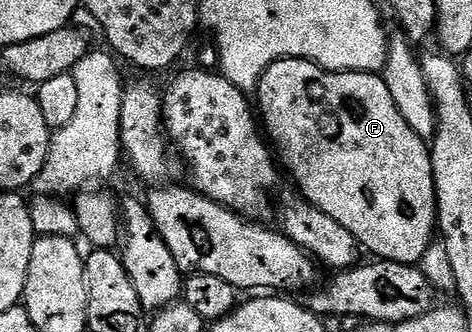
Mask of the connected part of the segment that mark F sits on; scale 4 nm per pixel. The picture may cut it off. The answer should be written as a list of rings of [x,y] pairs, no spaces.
[[[289,56],[285,60],[273,62],[273,66],[269,66],[269,70],[265,70],[265,74],[259,80],[258,96],[257,116],[261,121],[262,131],[265,133],[270,147],[277,153],[282,167],[284,169],[287,167],[291,171],[296,186],[304,192],[302,195],[314,207],[329,214],[329,218],[341,222],[341,226],[345,226],[345,230],[349,230],[349,234],[353,234],[353,238],[360,246],[366,251],[368,248],[372,252],[372,257],[402,264],[418,265],[419,259],[423,257],[425,250],[429,250],[429,246],[437,236],[439,208],[435,204],[435,175],[433,174],[431,149],[428,141],[422,140],[413,130],[413,126],[409,126],[409,122],[405,122],[405,118],[401,118],[401,110],[397,110],[397,102],[393,102],[393,98],[389,94],[389,86],[385,86],[382,75],[373,72],[327,72],[311,60],[303,60],[300,56]]]

